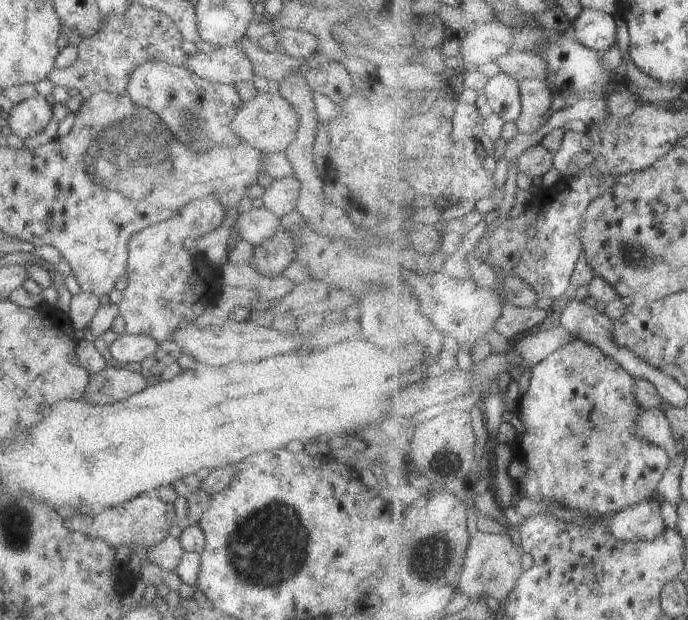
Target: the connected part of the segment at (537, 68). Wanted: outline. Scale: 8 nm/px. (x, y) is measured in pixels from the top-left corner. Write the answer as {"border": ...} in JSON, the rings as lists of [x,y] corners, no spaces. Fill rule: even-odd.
{"border":[[[516,50],[510,59],[504,59],[500,63],[502,72],[523,81],[525,78],[548,78],[548,66],[544,58],[535,52]]]}

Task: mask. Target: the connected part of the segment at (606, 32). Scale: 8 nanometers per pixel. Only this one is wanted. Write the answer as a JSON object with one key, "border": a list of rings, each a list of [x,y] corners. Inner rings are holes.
{"border":[[[585,5],[575,22],[574,37],[598,52],[607,52],[618,40],[618,26],[614,14],[599,6]]]}

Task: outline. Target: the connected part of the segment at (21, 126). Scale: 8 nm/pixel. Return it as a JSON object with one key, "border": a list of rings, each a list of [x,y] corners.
{"border":[[[40,93],[37,97],[14,105],[3,129],[22,140],[42,132],[53,117],[51,103]]]}

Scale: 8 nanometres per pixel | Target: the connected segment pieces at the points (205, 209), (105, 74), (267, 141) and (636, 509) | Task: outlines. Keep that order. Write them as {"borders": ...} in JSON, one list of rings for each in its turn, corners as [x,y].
{"borders":[[[[210,194],[210,196],[204,196],[200,200],[188,202],[184,208],[181,208],[168,220],[153,224],[130,238],[130,242],[128,242],[128,260],[126,262],[128,280],[126,280],[126,288],[121,292],[120,304],[117,305],[119,315],[124,318],[124,333],[150,336],[160,345],[170,341],[172,332],[176,328],[195,322],[202,314],[202,310],[206,306],[210,306],[212,298],[221,290],[220,282],[218,282],[218,272],[212,270],[208,260],[184,250],[182,246],[184,246],[184,240],[188,240],[188,238],[194,240],[219,228],[224,216],[225,212],[222,204]]],[[[136,1],[130,5],[130,8],[122,16],[110,16],[110,18],[104,20],[102,28],[98,30],[98,34],[94,38],[81,40],[77,46],[78,58],[74,64],[62,70],[52,69],[47,78],[55,86],[62,86],[66,89],[76,88],[83,99],[90,98],[90,96],[98,92],[124,96],[127,94],[127,84],[128,80],[130,80],[130,75],[137,66],[142,66],[146,62],[166,62],[170,66],[188,69],[189,55],[182,50],[182,42],[184,42],[183,36],[171,18],[168,18],[166,14],[159,10],[146,8]]],[[[278,92],[274,94],[257,93],[250,102],[241,103],[231,127],[241,142],[246,142],[266,154],[276,154],[276,152],[285,154],[288,146],[296,138],[298,125],[297,111]]],[[[656,498],[622,509],[622,512],[613,514],[608,522],[613,533],[626,542],[656,540],[668,530],[663,505]]]]}

